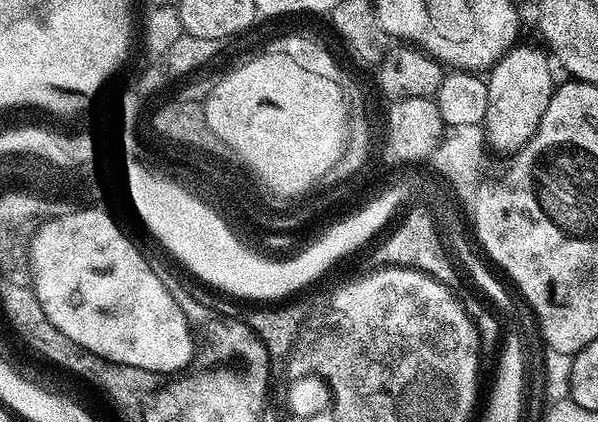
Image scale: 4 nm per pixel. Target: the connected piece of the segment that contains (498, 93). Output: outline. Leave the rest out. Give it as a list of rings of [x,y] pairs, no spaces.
[[[519,43],[489,70],[486,81],[488,111],[484,128],[485,140],[491,150],[499,149],[505,155],[513,155],[532,139],[556,88],[554,73],[550,70],[551,58],[543,53],[530,45]]]

